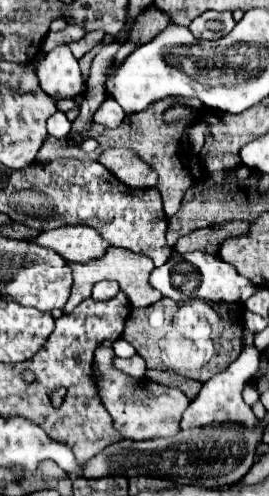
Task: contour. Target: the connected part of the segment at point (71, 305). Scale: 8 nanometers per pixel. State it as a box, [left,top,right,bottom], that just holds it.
[64,246,162,314]

